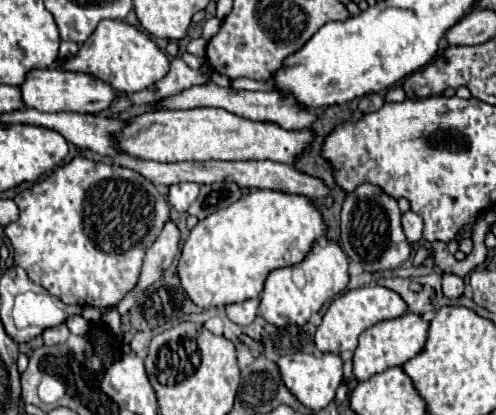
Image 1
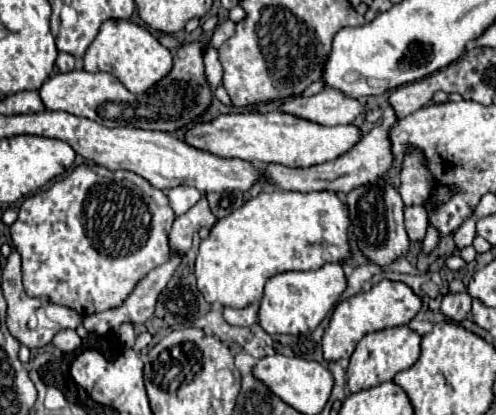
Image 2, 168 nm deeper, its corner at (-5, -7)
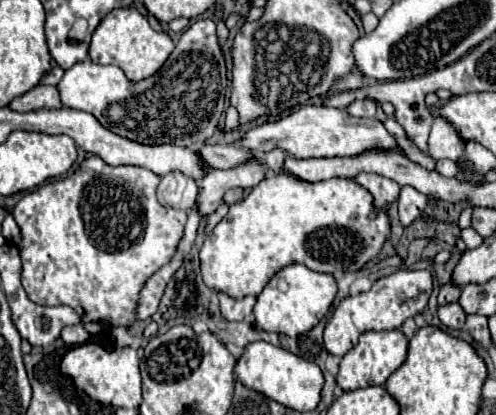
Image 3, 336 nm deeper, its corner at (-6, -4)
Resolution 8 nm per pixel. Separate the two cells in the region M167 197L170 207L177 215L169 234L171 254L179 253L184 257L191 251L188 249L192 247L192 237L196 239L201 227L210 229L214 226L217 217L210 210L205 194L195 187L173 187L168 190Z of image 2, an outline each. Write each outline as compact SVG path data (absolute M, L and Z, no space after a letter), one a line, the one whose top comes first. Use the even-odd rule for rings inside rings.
M180 185L168 190L167 197L175 215L179 216L196 205L200 198L202 198L202 194L195 187Z
M202 194L202 198L189 211L176 216L169 234L171 254L179 253L184 257L190 253L191 250L188 249L192 247L192 237L195 240L201 227L210 229L216 221L217 217L210 210L205 194Z

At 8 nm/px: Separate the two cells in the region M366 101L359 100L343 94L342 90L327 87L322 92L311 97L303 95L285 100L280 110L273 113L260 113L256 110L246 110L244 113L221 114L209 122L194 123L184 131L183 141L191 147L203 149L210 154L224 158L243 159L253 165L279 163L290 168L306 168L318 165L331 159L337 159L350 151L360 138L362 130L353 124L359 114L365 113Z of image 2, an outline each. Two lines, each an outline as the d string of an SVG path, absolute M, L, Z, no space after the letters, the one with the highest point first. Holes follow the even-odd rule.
M327 87L311 97L300 95L287 99L280 109L320 125L345 125L365 113L366 101L351 98L337 88Z
M281 109L273 113L246 110L238 115L221 114L214 121L192 124L184 133L183 141L188 145L218 157L243 159L253 165L279 163L290 168L312 167L337 159L363 137L362 130L356 124L320 125Z

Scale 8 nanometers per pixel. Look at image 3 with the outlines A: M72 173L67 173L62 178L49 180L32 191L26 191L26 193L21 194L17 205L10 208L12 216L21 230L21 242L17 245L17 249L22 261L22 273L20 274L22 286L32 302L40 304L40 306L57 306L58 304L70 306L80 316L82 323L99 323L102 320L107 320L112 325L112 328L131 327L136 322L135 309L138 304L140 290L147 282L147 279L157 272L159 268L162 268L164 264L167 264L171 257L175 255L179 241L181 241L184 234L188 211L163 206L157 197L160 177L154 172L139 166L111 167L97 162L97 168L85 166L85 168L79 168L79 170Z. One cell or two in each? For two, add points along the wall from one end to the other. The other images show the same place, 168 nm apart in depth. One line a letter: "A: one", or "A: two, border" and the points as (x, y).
A: one

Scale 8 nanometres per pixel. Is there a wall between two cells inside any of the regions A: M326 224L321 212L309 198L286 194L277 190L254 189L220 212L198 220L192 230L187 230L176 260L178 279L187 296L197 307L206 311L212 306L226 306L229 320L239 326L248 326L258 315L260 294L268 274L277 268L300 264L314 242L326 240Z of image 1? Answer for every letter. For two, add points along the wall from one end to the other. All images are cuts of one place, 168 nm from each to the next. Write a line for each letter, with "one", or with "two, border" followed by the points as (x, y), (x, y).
A: two, border (259, 297), (229, 303), (226, 306)

